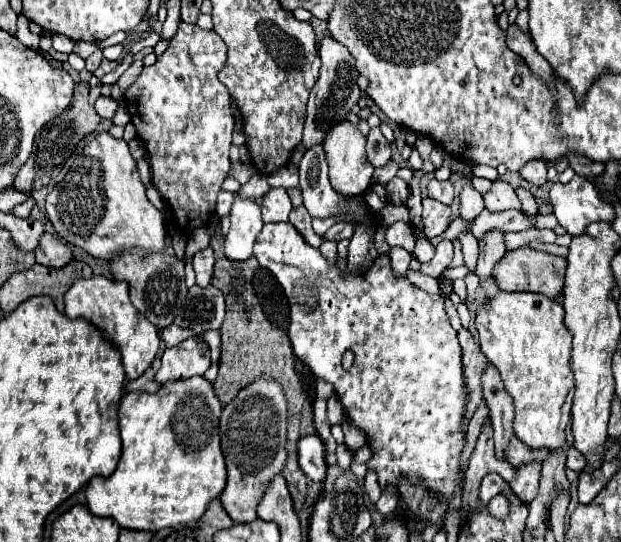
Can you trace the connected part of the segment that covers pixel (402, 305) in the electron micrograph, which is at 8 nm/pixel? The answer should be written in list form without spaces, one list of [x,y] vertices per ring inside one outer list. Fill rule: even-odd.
[[[265,224],[263,230],[259,232],[257,240],[255,240],[255,252],[253,256],[259,260],[259,264],[263,268],[267,268],[271,274],[275,274],[275,278],[279,280],[281,288],[285,290],[285,296],[289,300],[289,340],[291,340],[291,346],[293,346],[293,352],[297,354],[299,360],[303,360],[311,372],[327,382],[331,382],[335,386],[335,392],[339,396],[339,402],[345,410],[345,416],[349,418],[349,422],[353,422],[355,428],[359,428],[361,432],[365,432],[367,436],[367,442],[369,442],[369,448],[373,452],[373,456],[369,458],[367,462],[367,470],[373,470],[379,478],[379,486],[381,490],[387,490],[389,484],[393,486],[399,486],[401,480],[407,480],[411,484],[417,484],[417,486],[423,486],[427,492],[431,492],[437,500],[453,500],[453,496],[457,492],[463,490],[463,484],[465,484],[465,474],[461,472],[461,452],[467,444],[467,432],[465,432],[465,426],[469,422],[467,418],[467,402],[469,402],[469,390],[467,390],[467,384],[465,384],[465,372],[463,372],[463,352],[461,352],[461,344],[459,344],[459,338],[457,338],[457,332],[453,330],[453,326],[449,324],[449,318],[443,310],[443,296],[431,296],[427,294],[425,290],[417,288],[415,284],[411,284],[405,276],[397,276],[391,268],[391,260],[389,260],[389,254],[379,254],[375,258],[375,262],[371,264],[369,270],[361,272],[361,270],[353,270],[349,272],[347,264],[345,264],[345,272],[339,272],[339,256],[333,260],[333,262],[327,262],[323,256],[321,256],[321,250],[319,248],[313,248],[305,242],[305,238],[299,234],[299,230],[295,230],[295,226],[291,224]],[[345,350],[353,350],[355,352],[355,362],[349,370],[345,370],[341,366],[341,358],[345,354]]]

